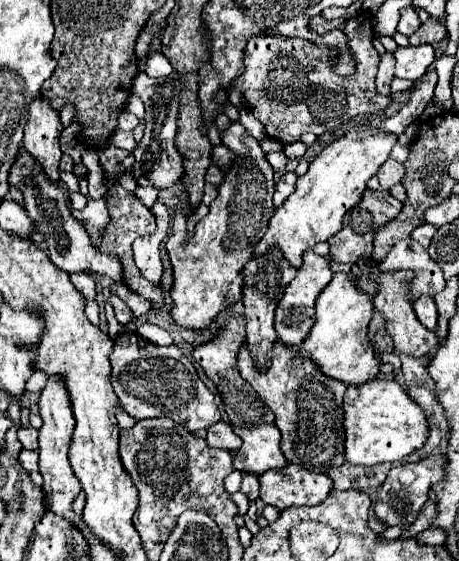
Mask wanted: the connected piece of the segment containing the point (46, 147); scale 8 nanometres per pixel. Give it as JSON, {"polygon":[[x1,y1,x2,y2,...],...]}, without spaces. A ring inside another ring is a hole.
{"polygon":[[34,99,28,109,28,123,24,127,22,147,34,157,34,161,42,167,46,177,56,183,60,181,58,161,62,157,58,137,62,133,60,115,44,103,44,99]]}

